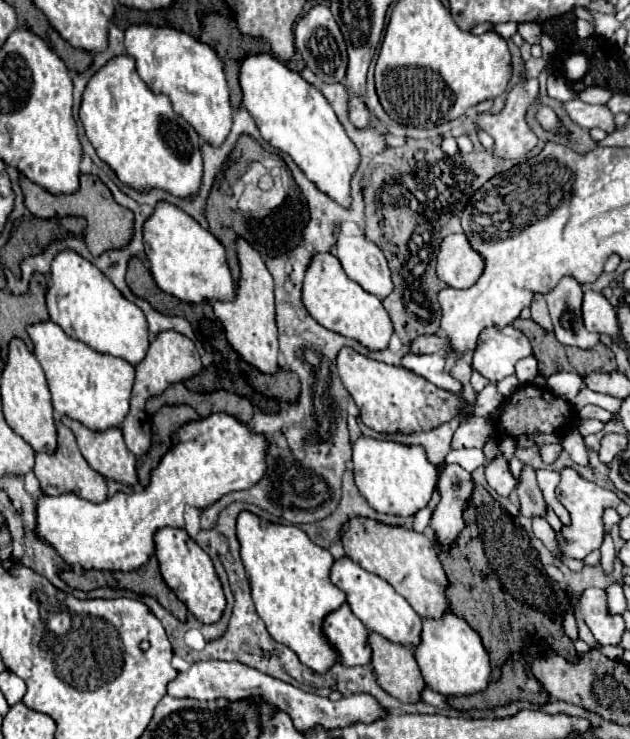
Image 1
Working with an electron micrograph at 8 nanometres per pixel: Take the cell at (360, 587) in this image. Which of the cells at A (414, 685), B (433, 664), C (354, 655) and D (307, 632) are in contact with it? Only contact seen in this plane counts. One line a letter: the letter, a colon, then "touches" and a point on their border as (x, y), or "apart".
A: touches (390, 641)
B: touches (420, 634)
C: touches (357, 617)
D: touches (334, 583)

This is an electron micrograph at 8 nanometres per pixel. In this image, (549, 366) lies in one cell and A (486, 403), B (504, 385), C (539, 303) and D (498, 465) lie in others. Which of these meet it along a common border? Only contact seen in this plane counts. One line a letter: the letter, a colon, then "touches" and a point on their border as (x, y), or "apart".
A: apart
B: apart
C: touches (541, 325)
D: apart

